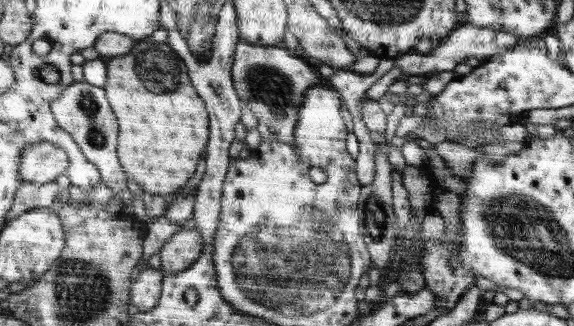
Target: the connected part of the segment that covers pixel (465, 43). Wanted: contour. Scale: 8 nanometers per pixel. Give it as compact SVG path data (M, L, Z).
M463 22L459 28L456 28L456 31L452 31L450 35L441 39L435 50L432 49L428 54L420 54L420 52L412 50L400 54L392 59L393 67L398 67L402 71L401 79L407 79L413 75L423 76L428 73L437 74L441 71L452 71L458 63L481 62L494 55L504 53L508 47L518 43L518 38L518 36L512 35L512 32L496 31L490 27L476 27L476 25Z

